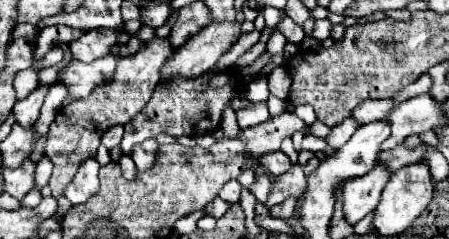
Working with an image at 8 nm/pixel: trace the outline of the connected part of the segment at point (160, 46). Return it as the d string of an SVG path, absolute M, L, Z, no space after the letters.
M170 36L154 38L146 42L144 48L140 48L136 54L128 56L126 60L122 60L122 64L118 64L118 72L110 84L96 88L90 98L76 100L56 114L56 120L50 124L46 148L44 148L44 154L48 154L54 164L54 172L50 178L50 190L56 200L64 196L64 188L74 180L78 164L84 158L96 154L92 150L100 146L102 132L108 126L126 124L148 104L156 84L160 82L160 70L164 68L164 64L170 60L174 52L176 48L170 44Z

